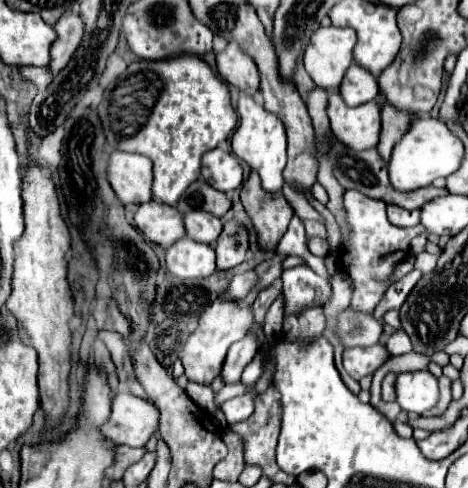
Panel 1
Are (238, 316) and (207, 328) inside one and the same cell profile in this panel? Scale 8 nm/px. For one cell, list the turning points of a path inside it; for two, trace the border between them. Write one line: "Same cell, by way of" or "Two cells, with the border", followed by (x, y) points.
Same cell, by way of (222, 320)

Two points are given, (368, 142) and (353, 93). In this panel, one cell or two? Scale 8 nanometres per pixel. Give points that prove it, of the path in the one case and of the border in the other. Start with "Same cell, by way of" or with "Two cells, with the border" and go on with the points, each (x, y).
Two cells, with the border (338, 89), (344, 103), (347, 103), (348, 107), (357, 107), (358, 105), (375, 100)

